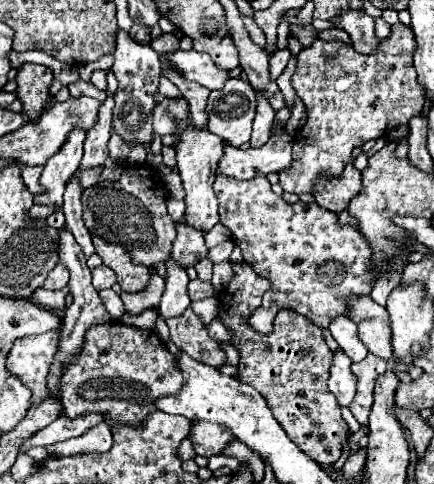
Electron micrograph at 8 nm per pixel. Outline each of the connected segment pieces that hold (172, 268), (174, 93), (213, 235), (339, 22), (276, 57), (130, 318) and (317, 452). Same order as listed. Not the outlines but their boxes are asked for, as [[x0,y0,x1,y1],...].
[[159,258,191,320],[159,76,183,100],[205,224,229,248],[331,10,379,54],[269,50,291,80],[119,310,157,330],[219,262,349,466]]

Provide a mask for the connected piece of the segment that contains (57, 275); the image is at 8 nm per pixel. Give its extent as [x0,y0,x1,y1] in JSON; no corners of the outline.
[43,264,69,290]

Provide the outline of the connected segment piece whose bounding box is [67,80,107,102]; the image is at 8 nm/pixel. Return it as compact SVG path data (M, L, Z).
M77 80L77 82L71 82L69 86L69 94L73 98L81 98L81 96L89 96L89 98L95 98L99 102L103 102L107 98L107 92L95 88L91 82L83 82L83 80Z

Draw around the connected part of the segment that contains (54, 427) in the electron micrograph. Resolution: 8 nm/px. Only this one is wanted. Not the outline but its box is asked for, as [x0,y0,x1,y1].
[19,414,103,453]

